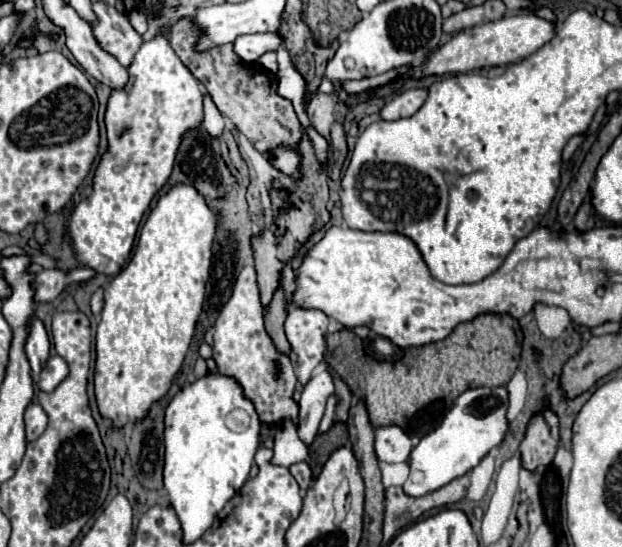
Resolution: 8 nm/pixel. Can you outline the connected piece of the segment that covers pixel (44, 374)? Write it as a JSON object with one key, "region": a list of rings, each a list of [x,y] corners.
{"region":[[[53,356],[47,360],[47,364],[43,366],[37,386],[41,392],[53,392],[57,388],[57,384],[65,378],[65,374],[69,374],[69,368],[65,366],[65,360],[61,356]]]}

